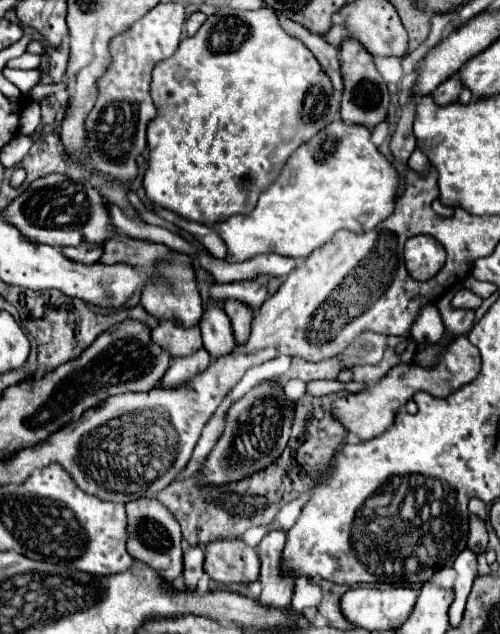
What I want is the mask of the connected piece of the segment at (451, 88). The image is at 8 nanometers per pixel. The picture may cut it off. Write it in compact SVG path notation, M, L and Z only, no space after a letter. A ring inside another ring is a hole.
M455 75L455 77L447 79L443 85L439 85L439 87L433 91L431 97L433 97L433 101L435 101L437 105L449 105L449 103L457 101L459 93L461 93L461 83L459 83L459 79L457 79L457 75Z

